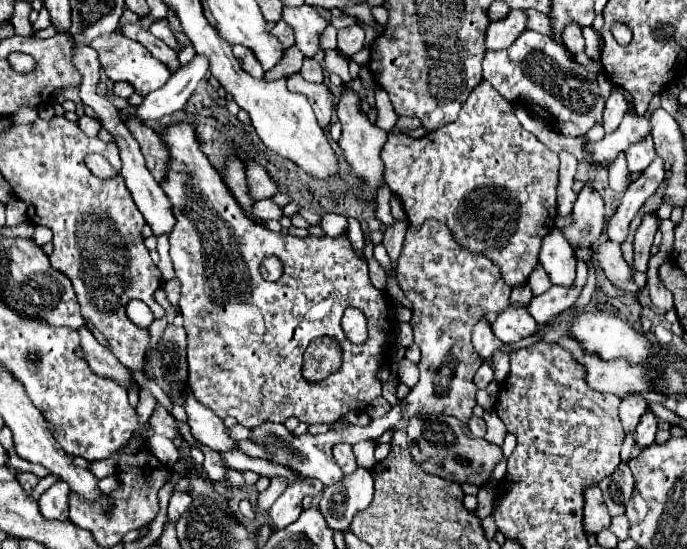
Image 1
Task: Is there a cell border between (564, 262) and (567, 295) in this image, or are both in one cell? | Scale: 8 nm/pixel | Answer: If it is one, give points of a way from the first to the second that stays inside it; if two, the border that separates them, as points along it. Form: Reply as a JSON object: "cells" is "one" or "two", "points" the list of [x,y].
{"cells":"two","points":[[553,285],[555,285],[556,287],[563,288],[572,288],[574,286],[578,257]]}

